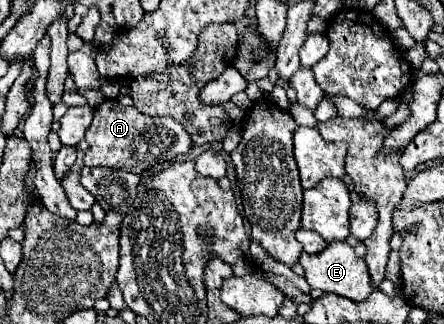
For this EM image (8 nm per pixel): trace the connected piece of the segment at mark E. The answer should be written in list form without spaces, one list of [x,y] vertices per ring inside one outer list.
[[[332,241],[318,255],[302,253],[300,265],[306,271],[306,281],[310,283],[312,289],[320,289],[324,293],[336,293],[336,295],[342,295],[342,297],[352,299],[352,301],[364,301],[372,293],[368,265],[364,259],[356,257],[354,249],[346,241]]]

